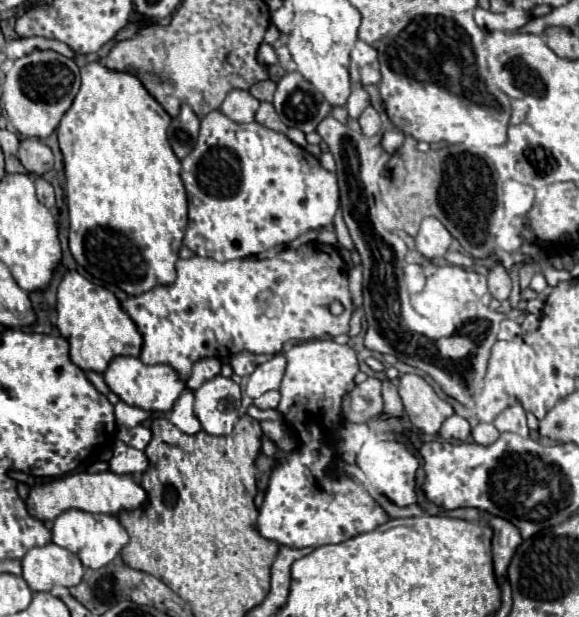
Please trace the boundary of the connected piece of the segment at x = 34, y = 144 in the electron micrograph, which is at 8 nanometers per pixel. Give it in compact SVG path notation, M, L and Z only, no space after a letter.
M25 138L17 152L17 158L29 174L41 176L53 168L53 152L39 138Z

